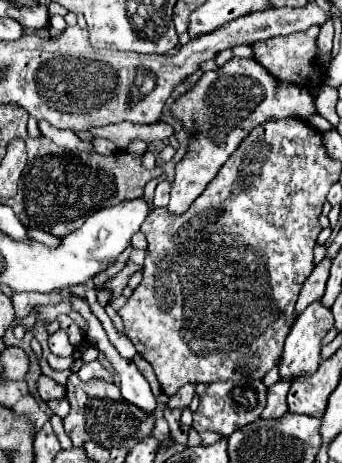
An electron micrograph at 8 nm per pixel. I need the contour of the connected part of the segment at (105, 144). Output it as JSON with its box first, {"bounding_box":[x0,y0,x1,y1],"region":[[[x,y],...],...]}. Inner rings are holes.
{"bounding_box":[90,138,116,154],"region":[[[94,138],[94,140],[90,140],[90,144],[92,144],[92,148],[98,154],[112,154],[112,152],[116,152],[116,146],[110,140],[106,140],[106,138]]]}

